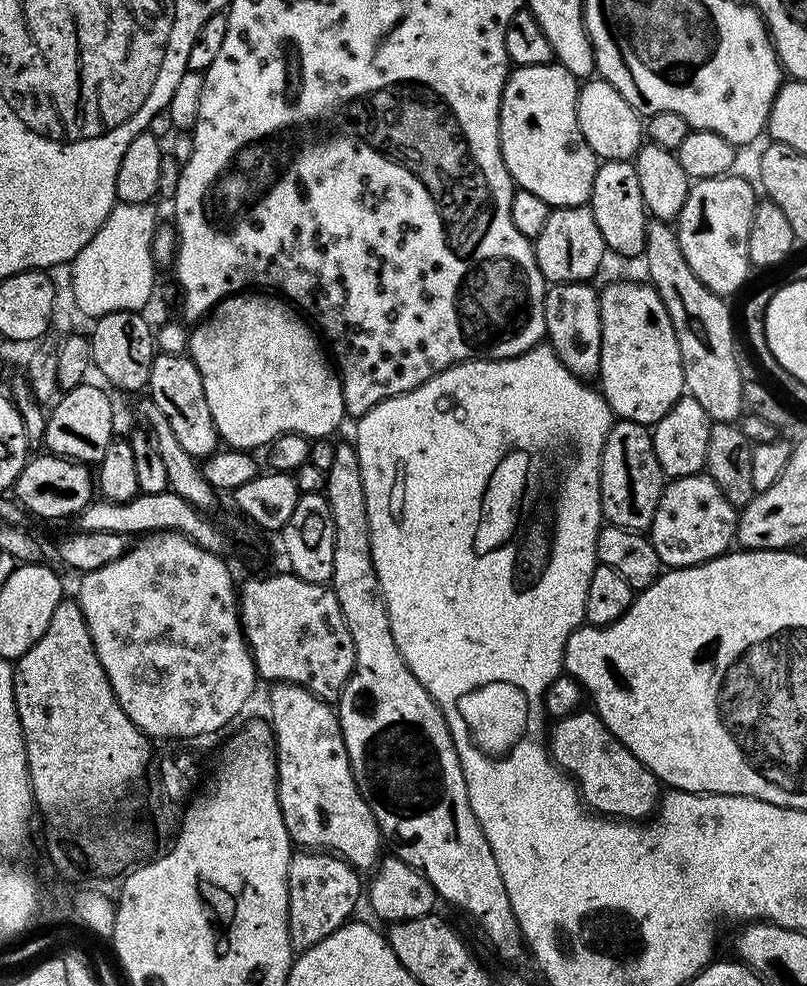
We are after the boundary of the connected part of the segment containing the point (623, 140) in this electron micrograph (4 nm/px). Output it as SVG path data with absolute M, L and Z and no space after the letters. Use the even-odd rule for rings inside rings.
M588 78L579 85L576 93L576 117L582 138L601 161L632 160L642 143L642 116L610 82ZM641 136L641 137L640 137Z

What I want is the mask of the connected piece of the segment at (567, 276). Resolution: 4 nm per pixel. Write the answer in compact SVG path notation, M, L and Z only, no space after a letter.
M588 206L552 208L546 218L546 227L534 241L534 251L538 270L548 284L591 281L606 257L602 230L598 230L598 222L594 222L594 214Z

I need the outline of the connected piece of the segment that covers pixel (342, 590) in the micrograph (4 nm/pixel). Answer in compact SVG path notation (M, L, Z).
M337 443L333 447L323 493L330 502L330 514L334 514L334 574L330 587L338 598L338 606L342 606L342 618L346 618L350 638L354 638L356 665L340 695L338 715L358 790L378 822L381 837L396 847L393 848L396 857L417 868L432 883L443 903L445 900L472 916L481 934L488 939L489 946L506 963L520 964L529 959L530 953L520 935L518 918L510 906L506 882L502 882L502 870L498 870L498 862L494 862L494 850L490 850L490 842L486 842L486 834L482 834L482 826L478 818L474 818L474 810L470 810L466 778L462 774L462 762L458 758L450 726L434 698L430 698L426 686L422 686L422 682L414 678L410 666L406 666L406 658L398 654L394 634L390 634L390 618L378 574L374 570L362 470L351 443Z

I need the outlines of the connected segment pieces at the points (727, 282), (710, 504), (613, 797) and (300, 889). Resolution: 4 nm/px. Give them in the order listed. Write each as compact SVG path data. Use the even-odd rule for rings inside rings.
M736 175L695 181L688 189L686 206L682 206L675 225L676 237L680 240L682 254L686 254L686 262L690 262L690 270L698 274L711 292L725 298L731 297L732 288L738 287L748 276L750 222L754 222L758 203L754 184L752 189L750 181Z
M706 474L678 476L669 479L664 485L664 492L660 495L658 506L654 510L650 539L665 569L689 568L695 564L704 564L716 556L722 556L733 547L737 519L738 509L732 505L730 498L726 498L726 494L722 494L722 490L718 490L718 482L714 482Z
M595 711L575 712L555 721L551 728L552 758L557 768L567 773L580 789L580 799L591 811L601 816L633 822L643 821L657 811L662 799L660 781L645 764L638 762L634 754L630 754L625 744L612 736Z
M300 850L295 853L288 867L288 933L293 949L297 953L310 950L322 942L322 938L330 938L342 925L353 919L352 911L356 903L362 900L361 873L340 857L323 850Z

